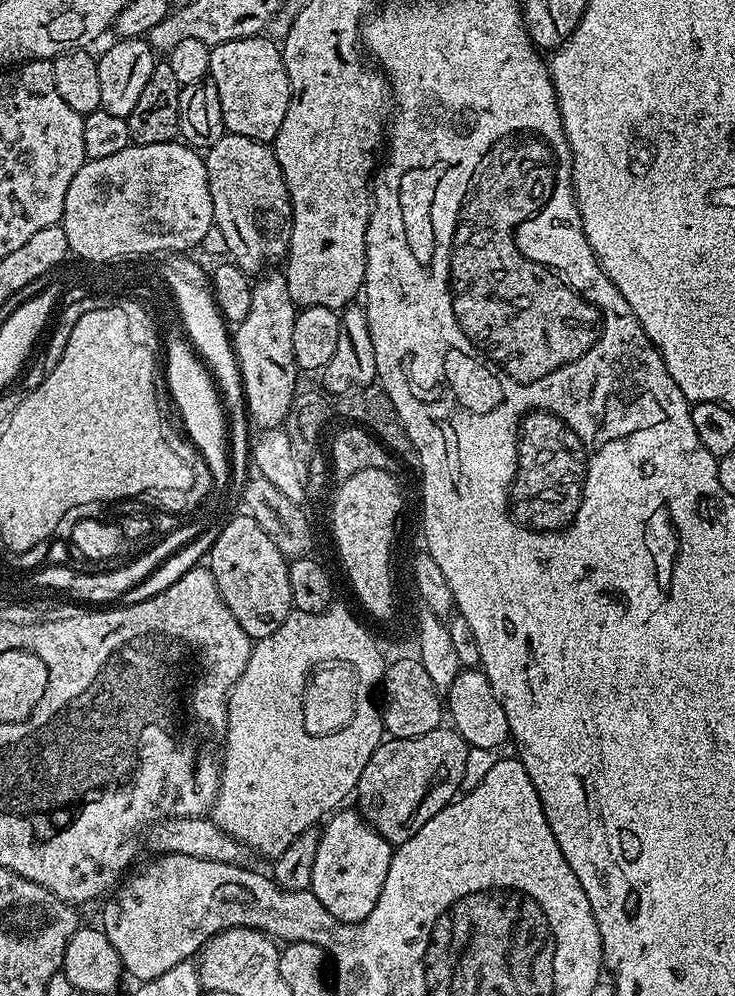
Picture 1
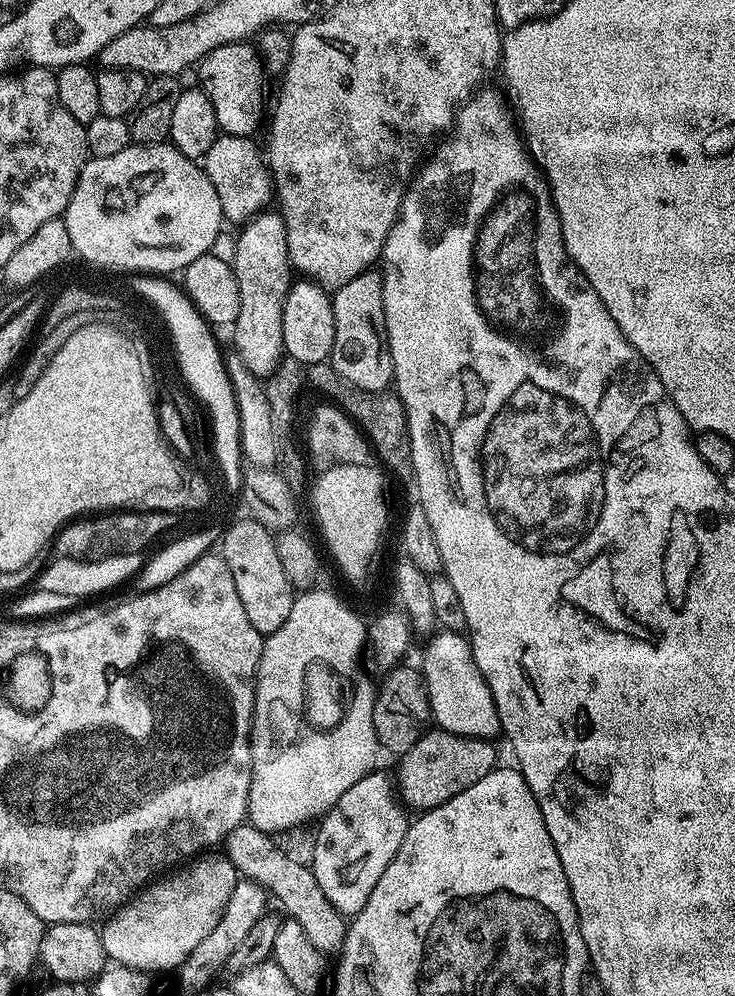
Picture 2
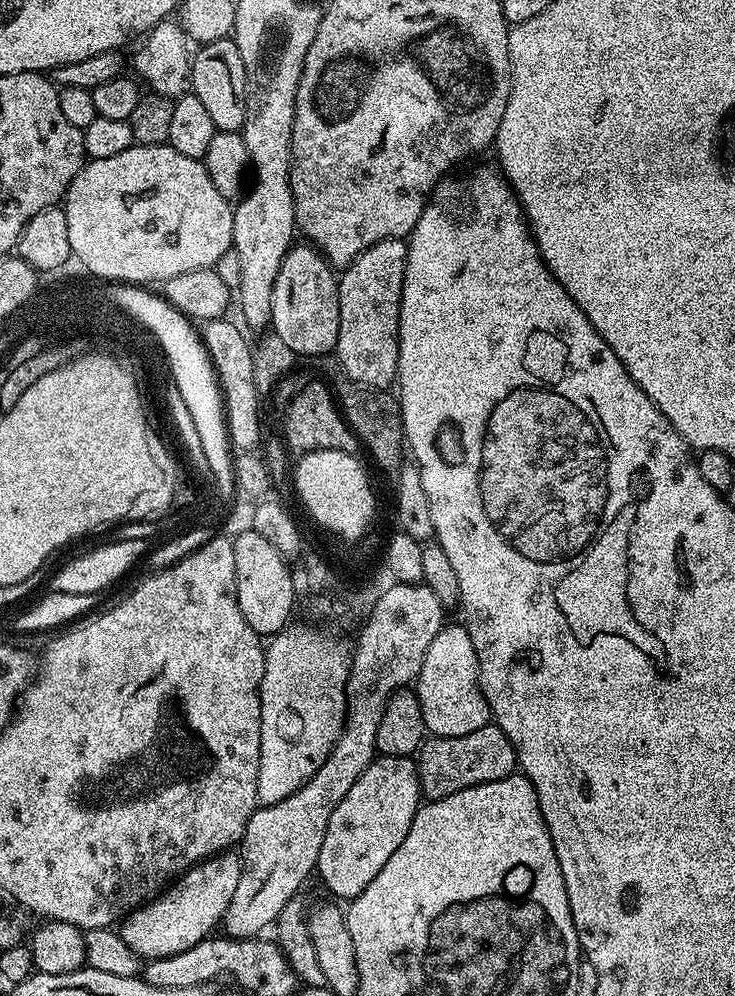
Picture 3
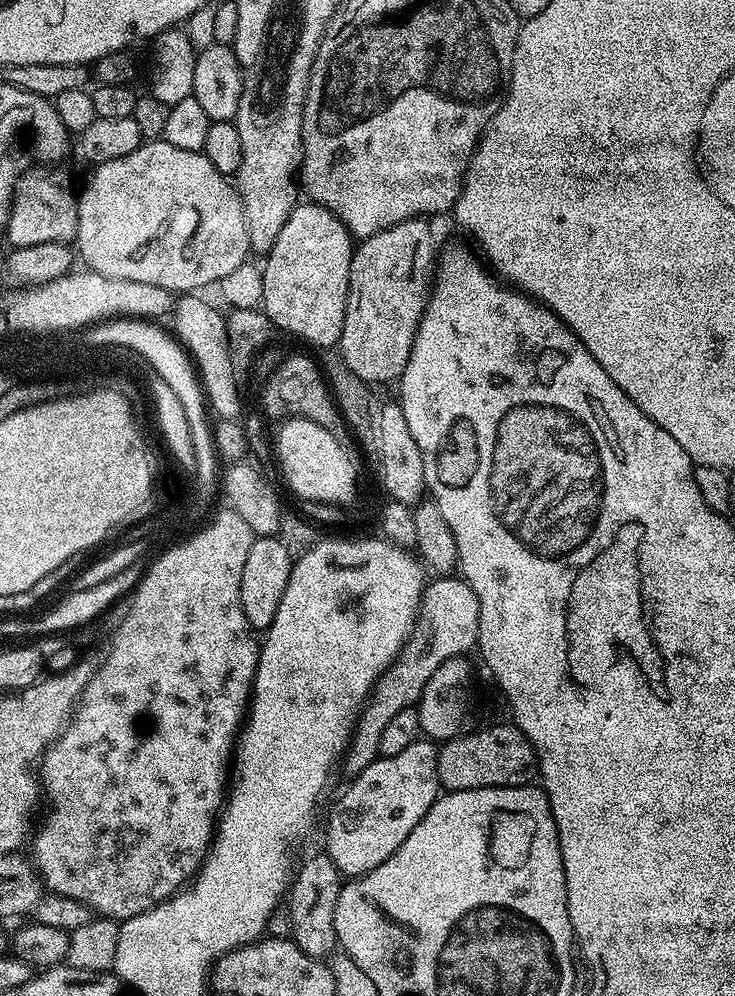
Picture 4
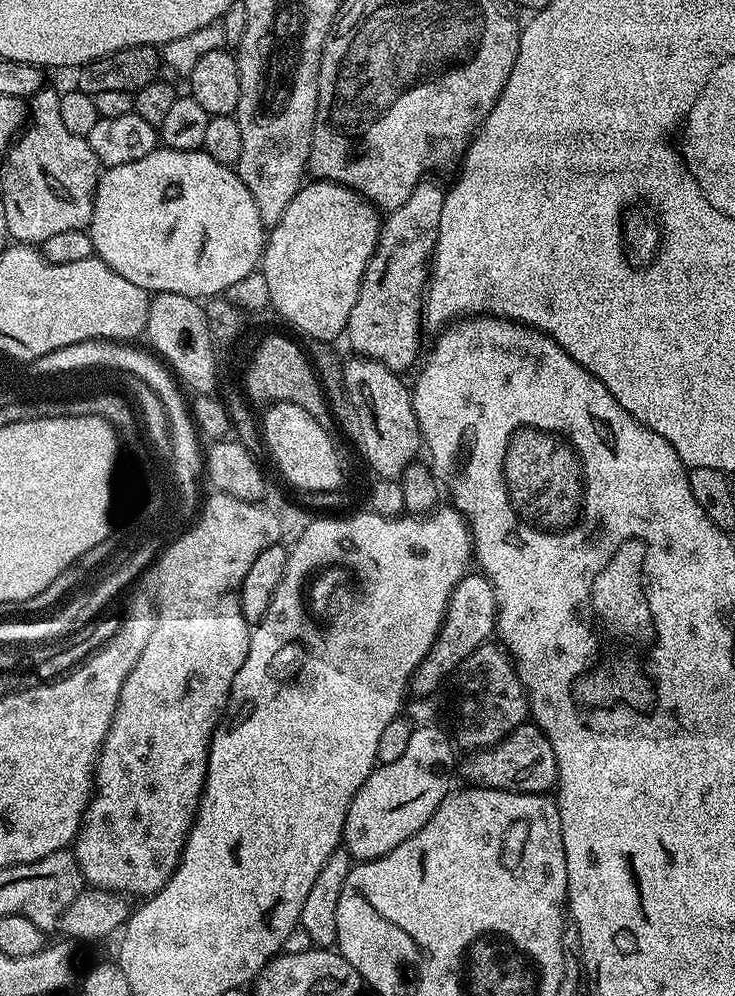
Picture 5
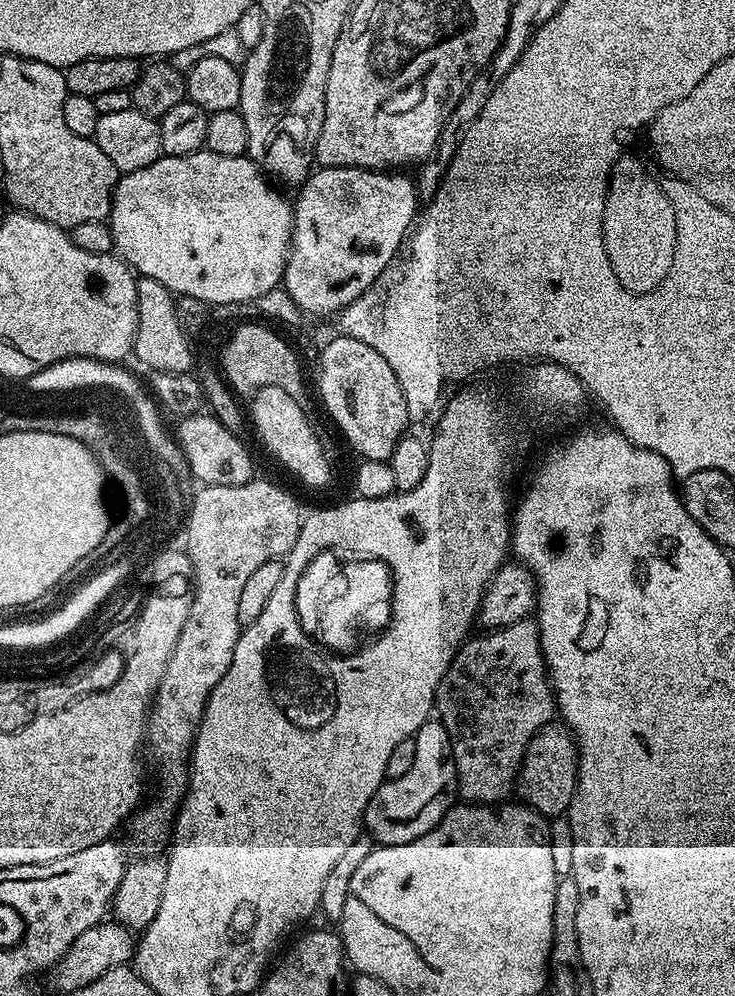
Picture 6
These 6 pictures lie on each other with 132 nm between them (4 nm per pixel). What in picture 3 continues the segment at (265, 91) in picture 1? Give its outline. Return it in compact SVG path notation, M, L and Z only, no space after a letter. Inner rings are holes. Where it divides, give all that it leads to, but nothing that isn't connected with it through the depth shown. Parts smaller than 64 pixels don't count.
M235 39L210 42L195 49L191 57L190 92L202 102L218 132L240 132L246 118L246 70Z

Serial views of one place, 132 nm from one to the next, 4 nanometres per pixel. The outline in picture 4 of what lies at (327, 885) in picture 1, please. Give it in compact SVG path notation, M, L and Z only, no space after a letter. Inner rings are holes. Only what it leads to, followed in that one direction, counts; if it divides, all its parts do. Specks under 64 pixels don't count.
M421 738L406 746L402 754L380 756L351 777L352 785L341 794L328 816L326 855L341 874L348 878L368 875L410 838L410 830L422 822L426 810L442 792L436 777L437 751L433 741Z

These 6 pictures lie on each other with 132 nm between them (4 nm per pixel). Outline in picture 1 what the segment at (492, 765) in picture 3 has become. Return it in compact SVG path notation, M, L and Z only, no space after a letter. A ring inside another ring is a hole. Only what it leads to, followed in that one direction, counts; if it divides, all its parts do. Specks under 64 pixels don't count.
M451 726L435 728L430 730L430 734L422 734L413 740L385 739L376 747L374 754L370 754L370 762L366 762L366 770L362 770L362 778L358 778L356 783L354 796L360 799L360 815L378 834L382 834L382 838L386 838L388 844L398 846L414 838L414 834L418 834L418 830L422 830L438 810L457 799L464 771L468 768L468 752L470 746Z

